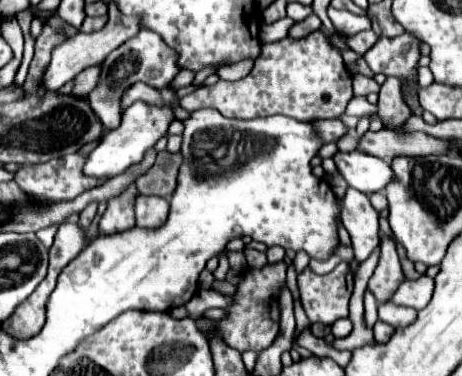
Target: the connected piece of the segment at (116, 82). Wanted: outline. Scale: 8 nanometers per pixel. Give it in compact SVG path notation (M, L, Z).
M142 28L140 34L136 34L134 38L130 38L128 42L124 42L116 50L112 50L112 54L108 54L108 58L102 64L100 82L88 96L90 106L96 112L96 116L100 118L100 122L104 124L104 128L112 130L120 124L120 94L128 86L132 86L134 82L148 82L152 88L164 88L174 80L174 76L178 72L180 72L180 68L178 68L176 50L170 48L160 38L160 34L156 34L148 28Z

